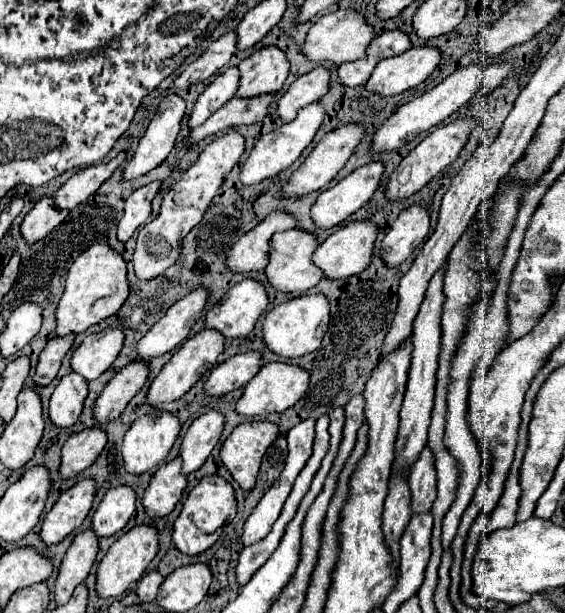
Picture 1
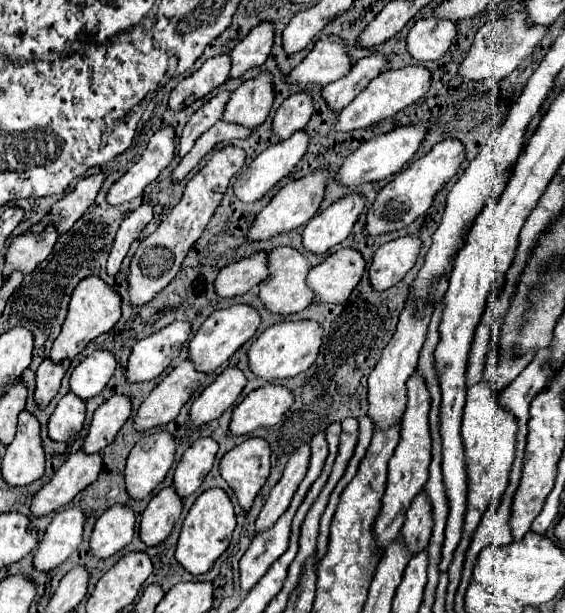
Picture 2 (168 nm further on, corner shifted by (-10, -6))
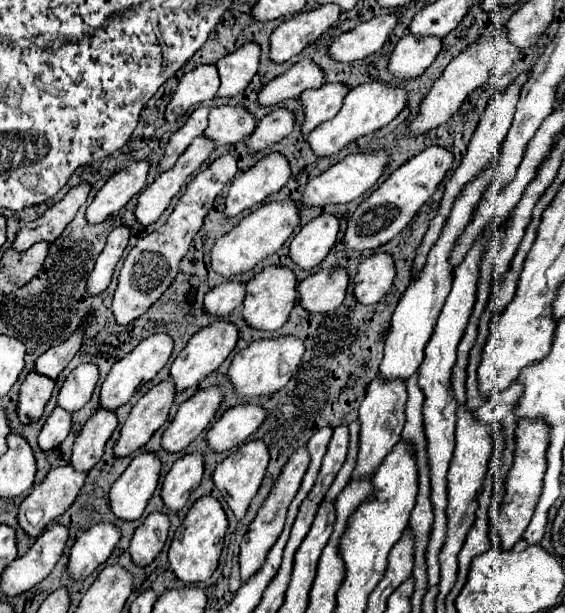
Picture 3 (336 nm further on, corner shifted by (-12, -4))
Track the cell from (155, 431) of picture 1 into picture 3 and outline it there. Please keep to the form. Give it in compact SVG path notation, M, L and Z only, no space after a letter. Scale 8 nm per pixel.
M138 454L110 488L110 510L118 520L134 522L142 516L158 486L160 460L156 454Z

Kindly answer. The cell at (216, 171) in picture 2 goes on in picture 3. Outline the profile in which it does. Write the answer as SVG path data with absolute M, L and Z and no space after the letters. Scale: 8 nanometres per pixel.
M230 154L216 158L206 170L200 170L188 182L186 192L180 196L174 212L168 218L168 222L162 228L154 230L152 234L142 236L136 242L136 246L128 252L128 256L122 264L122 270L118 276L118 288L116 288L114 300L112 300L112 314L114 314L116 324L124 326L124 324L130 324L132 320L140 318L166 292L166 288L170 286L170 282L178 274L178 264L184 258L184 254L188 252L192 238L202 228L204 216L212 208L214 198L234 178L236 170L238 170L236 160Z

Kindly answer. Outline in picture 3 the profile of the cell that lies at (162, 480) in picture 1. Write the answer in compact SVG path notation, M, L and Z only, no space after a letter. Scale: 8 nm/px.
M154 512L136 528L128 548L130 558L136 566L148 566L158 556L168 538L168 526L168 518L160 512Z

